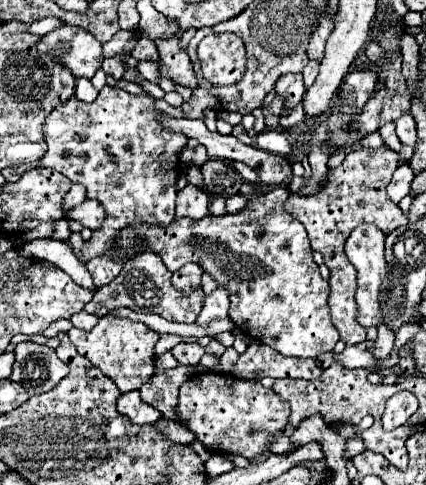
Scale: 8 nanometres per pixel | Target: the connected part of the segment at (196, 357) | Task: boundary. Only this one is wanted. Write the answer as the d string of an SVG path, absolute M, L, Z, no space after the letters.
M178 343L172 353L180 365L196 365L204 355L204 347L198 343Z

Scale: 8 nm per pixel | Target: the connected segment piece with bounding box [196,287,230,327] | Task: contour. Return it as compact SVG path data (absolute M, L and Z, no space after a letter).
M218 287L216 291L212 291L212 293L206 297L204 307L202 307L196 323L202 325L202 327L206 327L206 325L208 325L210 321L214 321L214 319L224 319L224 317L228 315L228 305L230 305L230 301L228 301L226 289Z

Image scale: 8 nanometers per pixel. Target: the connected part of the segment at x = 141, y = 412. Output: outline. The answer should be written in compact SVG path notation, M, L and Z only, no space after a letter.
M130 391L130 393L120 395L120 399L118 399L118 413L128 417L130 421L134 421L136 425L154 423L156 419L162 417L158 409L154 409L152 405L148 405L148 403L144 403L140 399L138 391Z

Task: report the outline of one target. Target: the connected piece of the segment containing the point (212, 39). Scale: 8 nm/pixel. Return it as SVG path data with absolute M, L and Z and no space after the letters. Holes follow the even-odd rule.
M214 33L204 37L197 47L202 75L212 85L234 85L246 73L244 41L234 33ZM210 49L216 49L210 57Z

